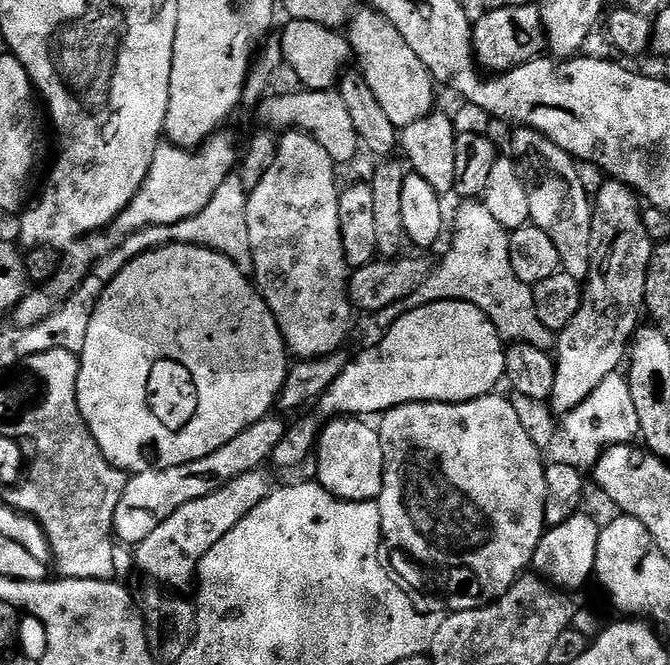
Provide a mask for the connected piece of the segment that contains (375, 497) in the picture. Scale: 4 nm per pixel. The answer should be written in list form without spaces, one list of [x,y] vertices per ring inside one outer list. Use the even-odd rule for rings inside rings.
[[[337,418],[327,425],[328,440],[321,439],[314,449],[314,460],[316,456],[315,479],[338,500],[379,501],[384,481],[384,455],[379,431],[373,425],[371,428],[368,424],[371,423],[360,418]]]

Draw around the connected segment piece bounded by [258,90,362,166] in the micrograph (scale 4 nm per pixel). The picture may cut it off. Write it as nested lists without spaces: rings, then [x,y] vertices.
[[[299,90],[300,92],[288,92],[285,96],[269,95],[260,104],[258,115],[265,120],[265,125],[276,130],[299,130],[311,132],[316,141],[330,154],[330,158],[337,166],[348,164],[356,156],[356,151],[361,151],[360,135],[356,133],[354,118],[350,116],[350,110],[346,108],[346,102],[342,102],[339,91],[314,92],[311,90]]]

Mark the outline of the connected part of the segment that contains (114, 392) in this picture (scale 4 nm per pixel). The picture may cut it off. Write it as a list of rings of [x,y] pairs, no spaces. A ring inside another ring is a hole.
[[[167,244],[164,248],[142,254],[142,258],[134,258],[134,262],[130,262],[126,270],[118,274],[118,278],[105,284],[93,317],[90,318],[85,348],[79,353],[79,358],[78,410],[86,426],[90,426],[90,434],[94,434],[98,450],[102,450],[104,457],[125,474],[182,466],[214,454],[214,450],[226,446],[230,438],[238,438],[238,434],[254,426],[277,407],[290,367],[290,353],[278,322],[270,306],[266,306],[266,302],[260,297],[260,291],[256,289],[249,273],[230,262],[230,258],[193,244]]]

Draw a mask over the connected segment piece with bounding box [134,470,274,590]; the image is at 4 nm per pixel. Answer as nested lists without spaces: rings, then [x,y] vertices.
[[[264,470],[247,472],[230,481],[226,486],[206,494],[206,498],[186,502],[178,510],[174,510],[174,514],[170,514],[170,518],[166,518],[166,522],[162,522],[162,526],[158,526],[158,530],[154,530],[154,534],[150,534],[150,538],[146,538],[142,543],[135,545],[136,564],[152,579],[149,581],[155,582],[168,590],[180,590],[176,588],[186,587],[191,580],[193,583],[198,576],[201,558],[214,545],[222,542],[222,538],[226,538],[226,534],[230,534],[230,530],[234,530],[234,526],[238,526],[238,522],[242,522],[242,518],[246,518],[246,514],[250,514],[250,510],[254,510],[273,490],[274,484],[268,481],[266,473],[267,471]]]

